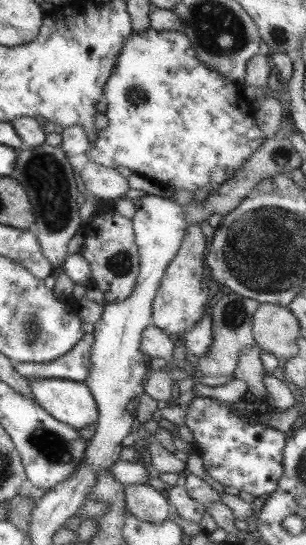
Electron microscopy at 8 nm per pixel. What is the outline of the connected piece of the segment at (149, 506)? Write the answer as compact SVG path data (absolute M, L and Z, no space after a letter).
M133 484L124 487L126 509L135 517L149 523L161 523L173 516L173 508L166 494L149 484Z

